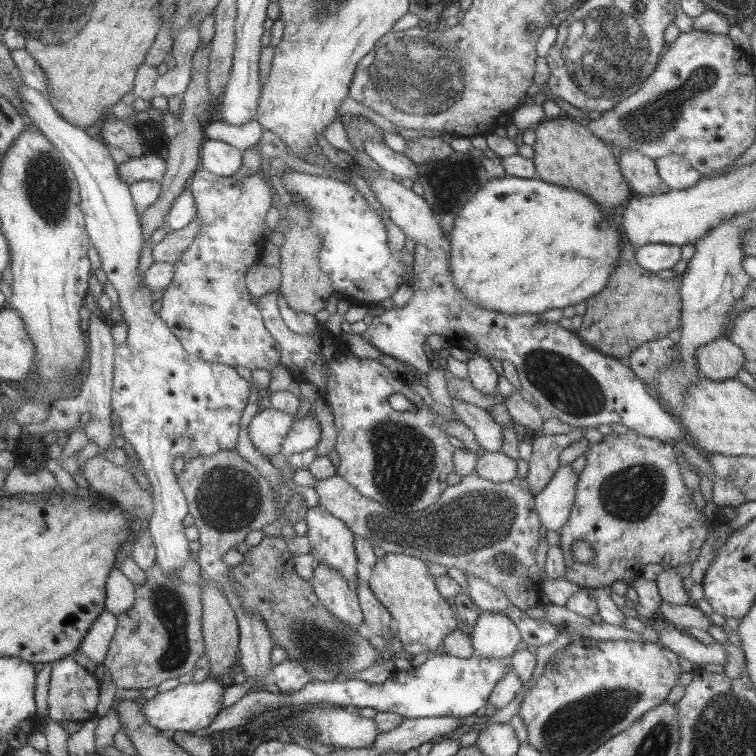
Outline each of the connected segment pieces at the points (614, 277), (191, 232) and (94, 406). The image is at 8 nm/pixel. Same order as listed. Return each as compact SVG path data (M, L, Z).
M623 242L605 287L598 294L584 301L586 310L582 315L582 324L573 333L588 347L626 361L630 352L633 352L640 344L666 338L668 333L676 329L680 323L681 302L678 292L679 286L679 274L671 280L661 280L655 273L639 267L635 261L634 249L631 244Z
M195 216L187 226L167 233L159 242L154 243L151 252L153 261L159 263L175 263L182 252L189 247L191 241L195 239L197 233L199 233L199 225L199 218Z
M89 290L86 292L86 298L83 301L83 307L87 308L91 314L88 321L89 328L85 332L87 336L87 375L84 384L81 384L79 395L75 398L68 398L62 396L55 403L51 404L47 418L41 423L20 425L20 438L37 437L45 435L52 430L63 430L65 434L71 432L84 421L85 428L83 428L86 437L89 441L95 442L97 445L98 454L103 455L107 448L113 446L113 428L111 427L111 412L110 395L112 392L112 378L113 378L113 339L110 334L111 323L109 323L104 316L96 316L93 309L97 308L97 304L91 298Z

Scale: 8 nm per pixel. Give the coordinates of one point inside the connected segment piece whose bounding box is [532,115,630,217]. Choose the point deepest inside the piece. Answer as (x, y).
(566, 153)

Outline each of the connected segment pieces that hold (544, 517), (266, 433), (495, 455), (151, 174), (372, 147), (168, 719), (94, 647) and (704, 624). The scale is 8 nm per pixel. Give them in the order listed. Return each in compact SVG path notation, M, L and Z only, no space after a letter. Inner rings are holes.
M561 465L551 480L537 493L533 494L534 507L541 526L549 530L562 529L567 521L573 500L577 473L571 465Z
M271 407L257 411L247 426L247 437L263 457L269 458L269 455L280 452L281 442L293 420L293 415Z
M484 451L477 457L474 472L491 482L515 481L515 460L500 451Z
M163 153L130 157L126 162L117 164L117 173L121 181L131 184L138 180L152 180L158 183L166 169Z
M365 141L363 146L365 146L364 152L378 164L383 172L417 182L417 166L403 153L393 152L381 141Z
M207 676L200 683L179 684L173 689L158 692L151 699L141 705L141 712L147 724L159 731L172 730L198 733L207 728L216 714L221 710L221 700L227 684L222 684L221 677Z
M104 608L91 623L87 634L79 644L81 652L92 662L101 664L107 654L111 637L115 634L116 626L117 617Z
M661 599L658 610L661 612L663 621L681 630L693 627L707 631L713 623L700 609L690 605L669 606L669 602Z

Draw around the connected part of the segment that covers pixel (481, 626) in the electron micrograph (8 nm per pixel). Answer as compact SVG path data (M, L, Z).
M479 612L470 633L475 653L487 658L511 657L521 642L518 628L511 618L499 612Z

